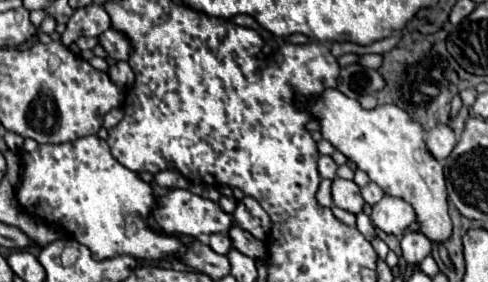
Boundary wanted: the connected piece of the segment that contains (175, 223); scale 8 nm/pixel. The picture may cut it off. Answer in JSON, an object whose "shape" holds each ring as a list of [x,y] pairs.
{"shape":[[[170,190],[168,196],[160,198],[160,208],[154,210],[154,220],[156,220],[156,226],[164,232],[176,232],[176,234],[194,236],[194,238],[200,234],[214,234],[214,232],[228,234],[228,230],[236,224],[234,216],[224,212],[218,206],[218,202],[202,198],[190,190]]]}

